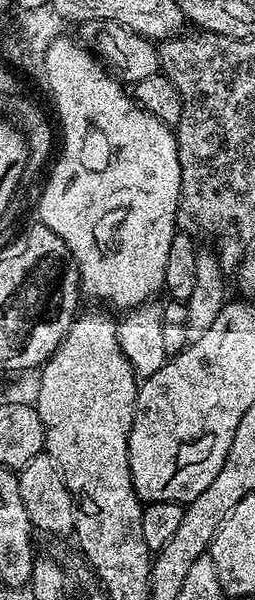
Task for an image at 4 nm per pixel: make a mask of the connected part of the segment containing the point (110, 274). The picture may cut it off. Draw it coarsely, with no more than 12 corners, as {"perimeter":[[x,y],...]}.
{"perimeter":[[73,37],[44,63],[62,155],[38,198],[83,295],[164,287],[175,131]]}

